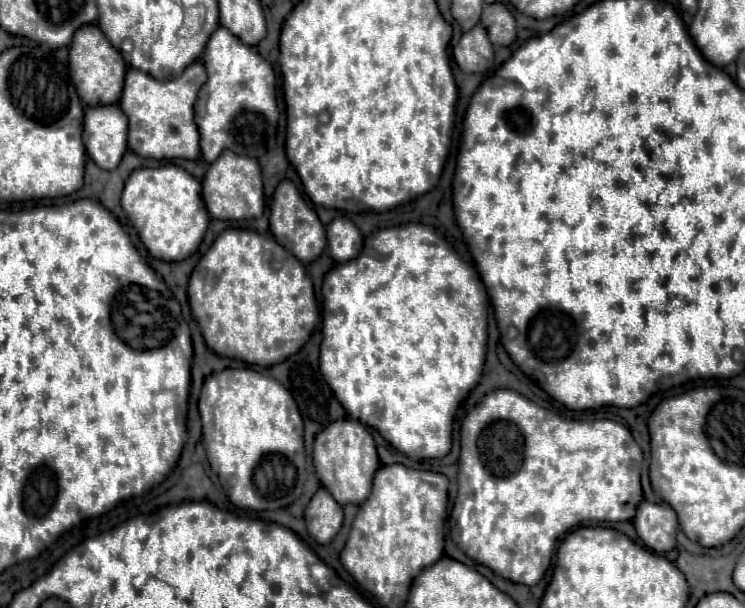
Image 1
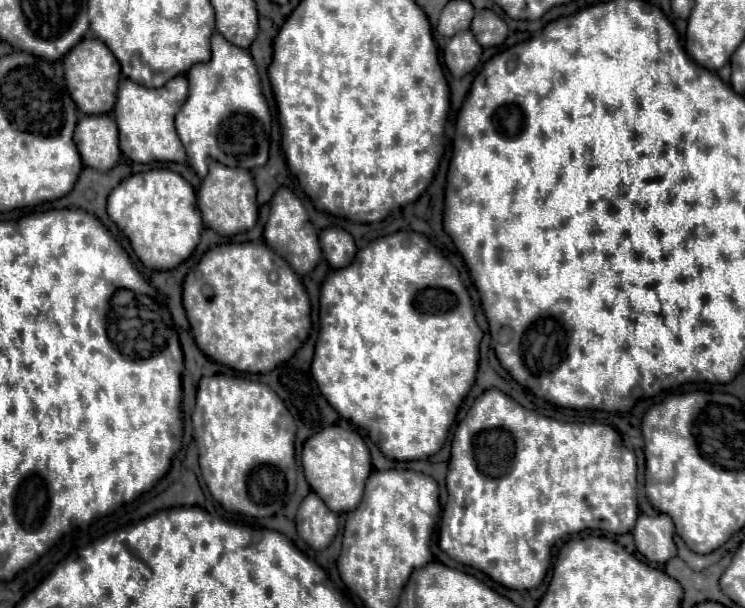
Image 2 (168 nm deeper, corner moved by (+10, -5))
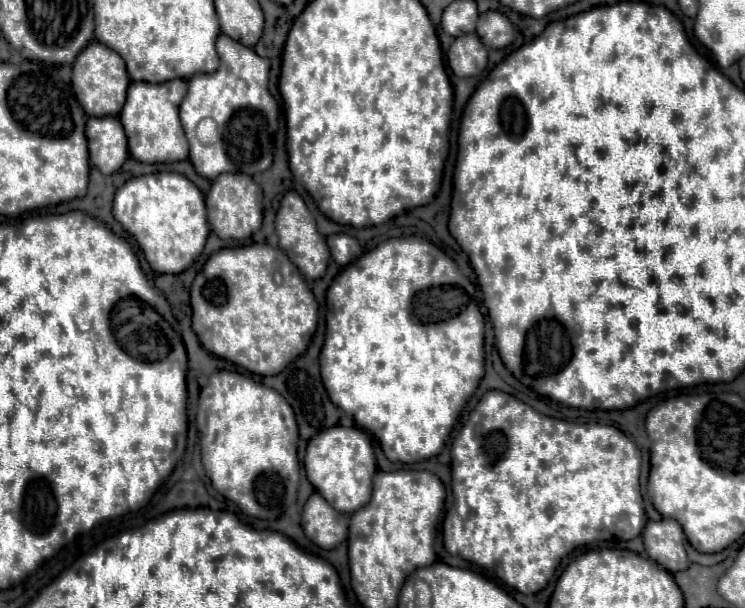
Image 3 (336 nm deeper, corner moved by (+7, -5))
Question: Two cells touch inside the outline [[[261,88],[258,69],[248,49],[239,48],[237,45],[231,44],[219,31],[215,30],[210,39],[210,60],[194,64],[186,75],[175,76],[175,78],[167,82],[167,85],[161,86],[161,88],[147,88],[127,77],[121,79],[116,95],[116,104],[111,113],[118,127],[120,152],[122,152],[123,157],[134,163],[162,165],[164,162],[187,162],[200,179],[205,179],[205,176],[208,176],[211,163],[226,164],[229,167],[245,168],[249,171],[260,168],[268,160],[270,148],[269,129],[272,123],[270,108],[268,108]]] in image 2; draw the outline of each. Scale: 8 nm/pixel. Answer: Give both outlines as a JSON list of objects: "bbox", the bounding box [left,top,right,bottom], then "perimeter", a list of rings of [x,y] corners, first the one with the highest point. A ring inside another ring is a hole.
[{"bbox":[175,31,272,179],"perimeter":[[[213,31],[210,39],[210,60],[199,62],[186,74],[189,96],[175,115],[176,132],[187,156],[187,163],[197,177],[205,179],[211,163],[226,164],[229,167],[260,168],[268,160],[269,129],[272,123],[270,108],[265,101],[258,69],[248,49],[231,44],[219,31]]]},{"bbox":[112,75,189,165],"perimeter":[[[179,75],[161,88],[147,88],[123,77],[118,86],[112,115],[118,127],[120,152],[134,163],[162,165],[164,162],[186,163],[183,143],[176,132],[175,115],[189,96],[186,75]]]}]

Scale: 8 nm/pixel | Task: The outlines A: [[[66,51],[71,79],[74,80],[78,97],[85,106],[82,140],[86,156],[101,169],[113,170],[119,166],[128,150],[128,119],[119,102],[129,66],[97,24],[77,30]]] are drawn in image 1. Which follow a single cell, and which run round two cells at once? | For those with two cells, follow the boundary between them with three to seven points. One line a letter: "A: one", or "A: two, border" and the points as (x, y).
A: two, border (118, 103), (107, 103), (97, 106), (88, 105), (85, 107)

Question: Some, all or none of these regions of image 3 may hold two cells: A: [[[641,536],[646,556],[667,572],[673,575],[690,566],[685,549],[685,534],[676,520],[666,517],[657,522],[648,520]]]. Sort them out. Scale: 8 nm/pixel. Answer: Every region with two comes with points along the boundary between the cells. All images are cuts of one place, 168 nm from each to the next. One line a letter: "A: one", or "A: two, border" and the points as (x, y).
A: one

